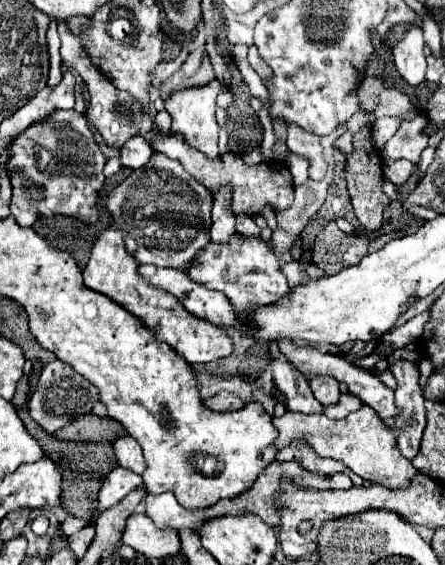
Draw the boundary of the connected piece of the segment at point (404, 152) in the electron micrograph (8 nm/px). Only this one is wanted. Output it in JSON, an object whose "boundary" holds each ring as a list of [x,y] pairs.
{"boundary":[[[417,115],[411,121],[401,121],[393,139],[389,139],[383,147],[385,159],[407,159],[411,163],[419,163],[421,151],[427,147],[427,119]]]}

